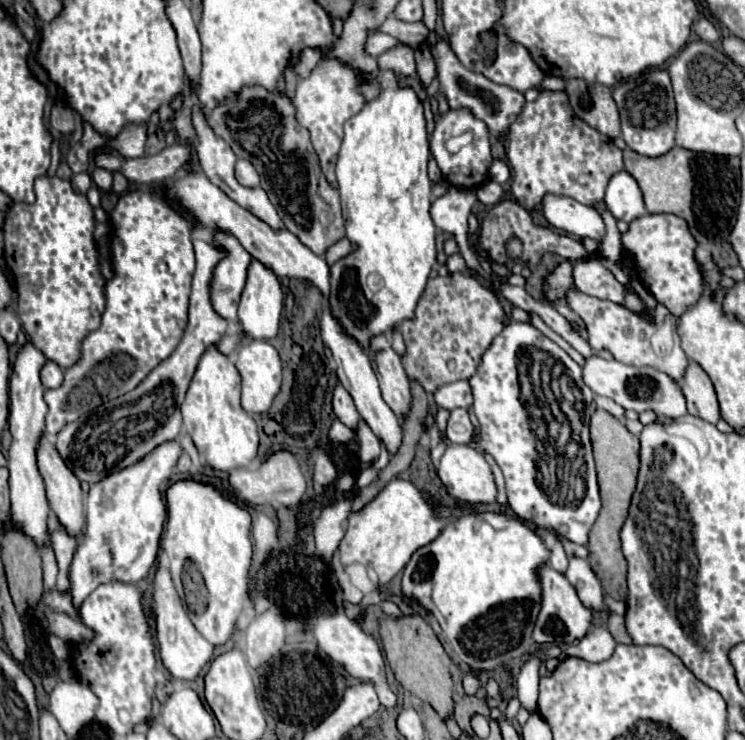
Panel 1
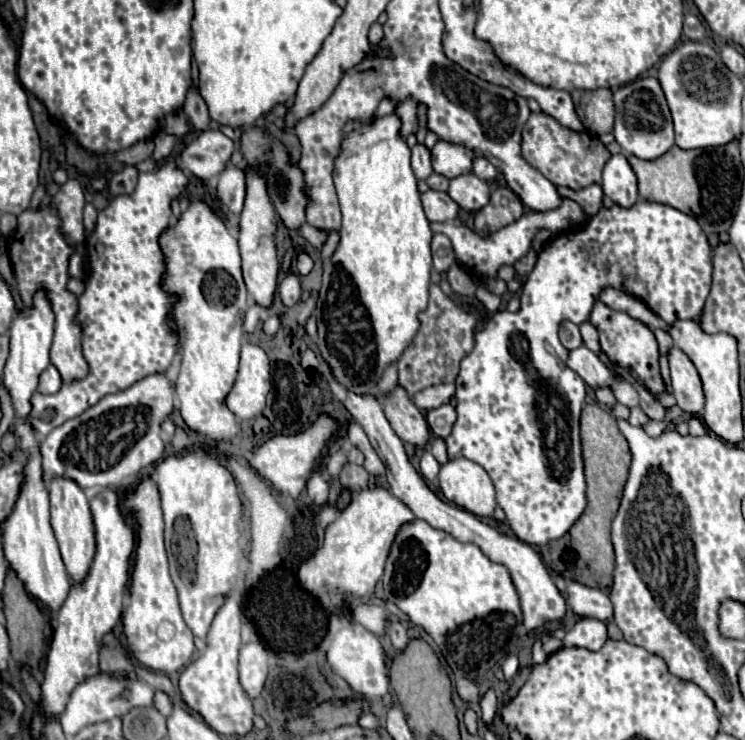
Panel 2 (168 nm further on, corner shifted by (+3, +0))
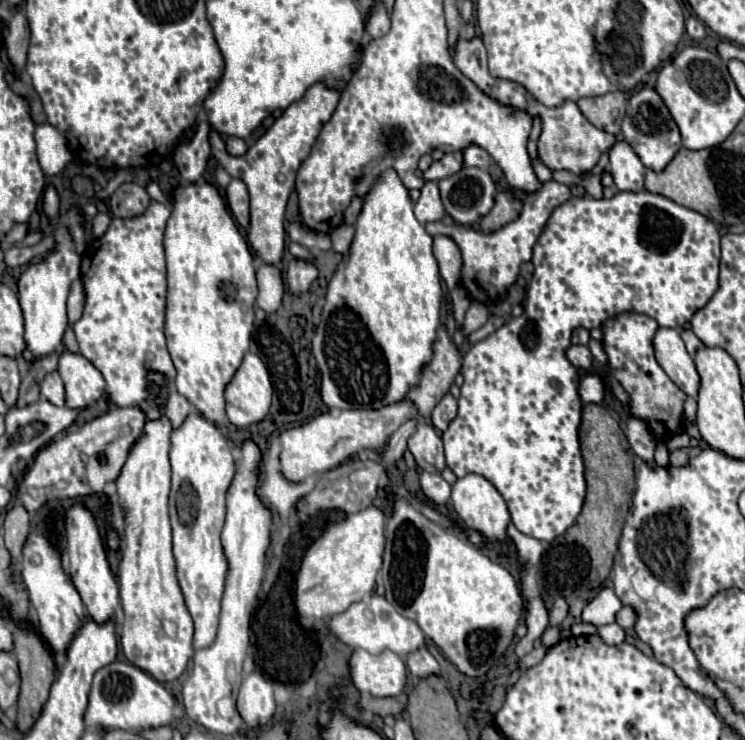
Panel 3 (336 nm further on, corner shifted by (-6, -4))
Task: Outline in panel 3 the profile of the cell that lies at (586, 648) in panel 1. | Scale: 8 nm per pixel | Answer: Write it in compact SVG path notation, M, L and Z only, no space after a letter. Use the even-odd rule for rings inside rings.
M617 623L599 627L599 635L601 635L601 639L603 639L607 645L619 645L619 643L625 641L625 631L623 631Z

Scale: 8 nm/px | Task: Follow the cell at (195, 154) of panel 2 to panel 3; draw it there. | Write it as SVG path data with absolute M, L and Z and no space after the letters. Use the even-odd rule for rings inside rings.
M227 137L227 151L231 155L243 155L247 151L247 143L239 137Z

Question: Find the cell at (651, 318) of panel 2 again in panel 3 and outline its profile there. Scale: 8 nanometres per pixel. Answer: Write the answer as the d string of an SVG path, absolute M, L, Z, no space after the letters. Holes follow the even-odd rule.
M685 329L685 331L681 331L681 337L683 337L685 345L687 345L687 351L689 351L689 355L693 357L693 355L695 355L695 351L701 347L701 341L697 339L697 335L695 335L691 329Z

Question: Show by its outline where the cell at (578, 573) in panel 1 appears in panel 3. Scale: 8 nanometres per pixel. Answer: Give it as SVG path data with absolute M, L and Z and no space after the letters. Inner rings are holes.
M623 607L619 613L617 613L617 623L623 627L623 629L633 629L635 627L635 621L637 621L637 615L633 611L633 607Z

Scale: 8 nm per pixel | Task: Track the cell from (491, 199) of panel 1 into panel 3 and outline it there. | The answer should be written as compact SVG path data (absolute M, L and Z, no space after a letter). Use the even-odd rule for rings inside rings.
M463 167L457 175L439 181L439 193L449 217L461 225L473 225L491 211L495 183L487 171Z

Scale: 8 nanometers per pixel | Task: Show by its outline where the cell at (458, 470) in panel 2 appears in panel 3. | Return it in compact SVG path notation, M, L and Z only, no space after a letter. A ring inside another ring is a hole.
M465 475L463 479L457 479L457 483L453 485L453 493L451 493L451 505L455 509L455 513L459 515L459 519L473 531L481 531L481 535L485 535L485 539L489 541L503 541L507 537L507 525L511 521L507 505L501 497L501 493L495 489L495 485L491 481L487 481L481 475Z

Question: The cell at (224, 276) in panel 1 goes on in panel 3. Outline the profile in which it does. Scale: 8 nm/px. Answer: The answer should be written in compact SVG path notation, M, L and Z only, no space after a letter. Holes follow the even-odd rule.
M209 183L177 185L171 191L173 209L165 227L165 255L167 255L167 315L165 337L167 349L173 357L177 375L175 389L191 401L191 405L211 421L225 417L225 385L231 381L241 365L243 355L251 343L253 329L253 305L257 297L255 281L255 257L247 245L247 239L239 233L233 217L229 215L219 191Z

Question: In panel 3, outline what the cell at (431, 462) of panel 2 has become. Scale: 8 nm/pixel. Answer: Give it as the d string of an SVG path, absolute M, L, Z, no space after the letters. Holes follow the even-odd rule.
M423 471L419 475L419 483L421 483L421 491L427 497L427 501L431 501L435 505L445 505L449 501L451 485L439 473L433 475L433 473Z

